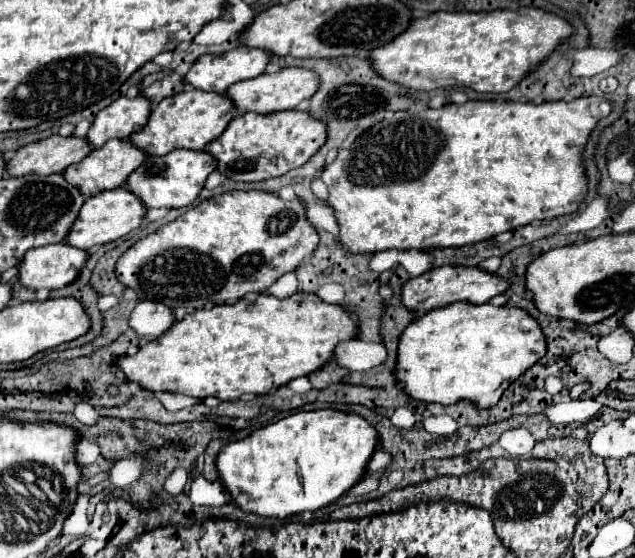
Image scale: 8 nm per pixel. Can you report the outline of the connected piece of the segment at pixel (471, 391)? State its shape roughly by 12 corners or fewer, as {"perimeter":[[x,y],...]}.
{"perimeter":[[452,303],[400,337],[418,401],[492,407],[546,355],[520,307]]}

